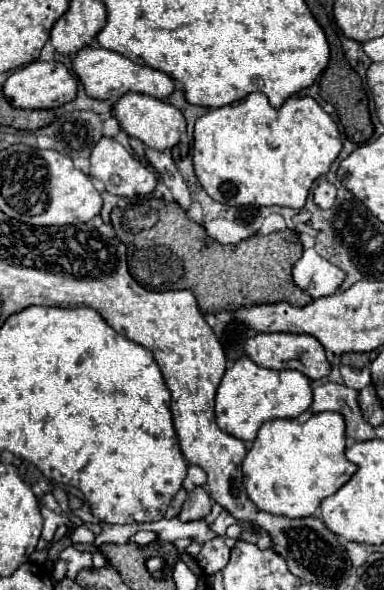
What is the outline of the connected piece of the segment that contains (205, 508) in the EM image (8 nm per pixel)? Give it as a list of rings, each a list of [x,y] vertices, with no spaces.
[[[197,486],[193,492],[189,492],[179,520],[181,522],[193,522],[193,520],[201,520],[211,512],[211,498],[207,494],[207,490],[203,486]]]

